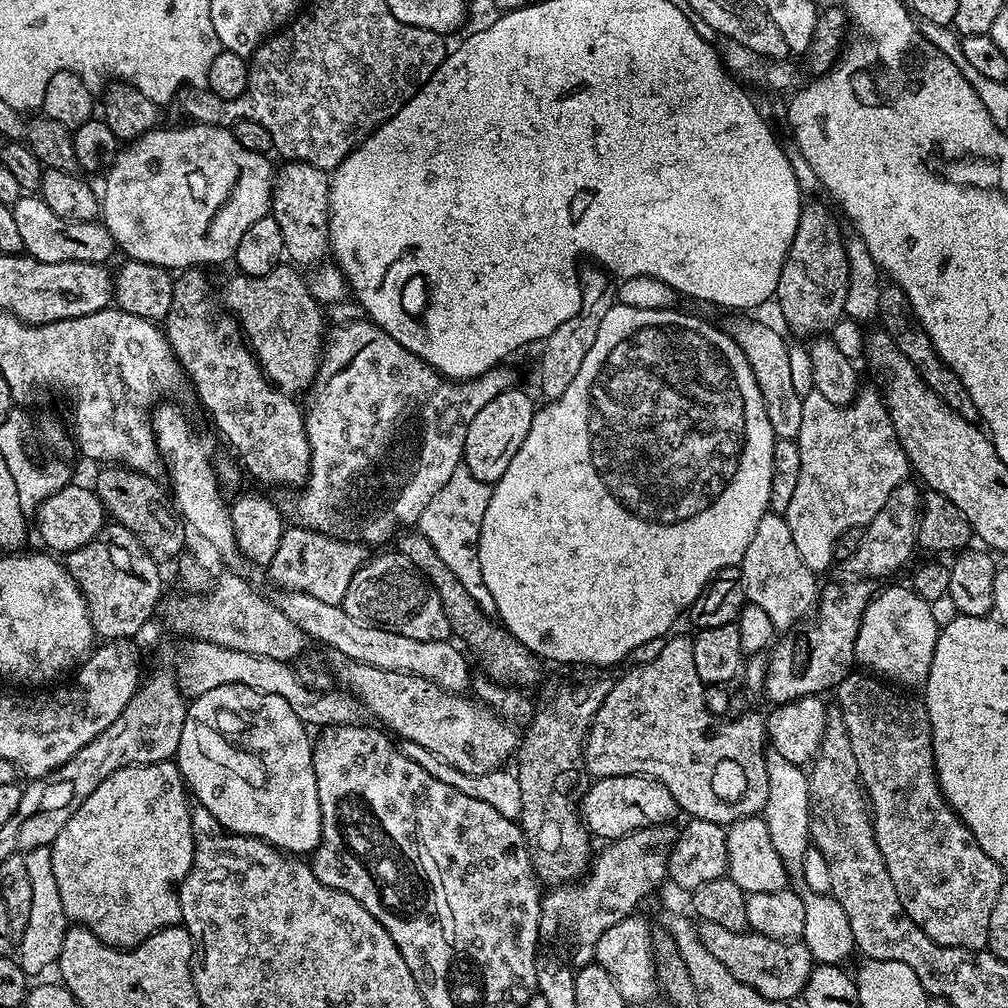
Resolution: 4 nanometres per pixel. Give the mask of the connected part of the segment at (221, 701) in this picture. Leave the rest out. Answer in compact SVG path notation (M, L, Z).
M242 684L222 685L193 699L188 704L186 722L182 726L182 742L178 742L174 763L180 768L180 777L183 778L189 793L194 797L195 803L199 807L210 810L210 814L214 814L214 818L218 818L221 828L229 832L236 832L239 836L253 836L264 840L285 854L304 854L300 852L310 854L320 844L322 814L318 802L318 782L312 761L313 741L310 736L308 740L308 732L309 729L299 720L298 715L294 714L286 699L279 697L278 694L264 693L262 690L252 689L250 686Z

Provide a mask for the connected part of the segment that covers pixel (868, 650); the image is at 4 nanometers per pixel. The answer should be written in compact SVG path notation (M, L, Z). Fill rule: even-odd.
M911 586L877 591L866 606L858 626L856 664L885 681L893 682L901 689L923 689L928 682L938 635L938 625L931 608L931 603L922 599Z

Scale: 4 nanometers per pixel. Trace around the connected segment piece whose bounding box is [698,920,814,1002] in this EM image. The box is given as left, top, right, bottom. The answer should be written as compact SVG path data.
M709 920L699 925L698 931L706 950L710 950L710 954L714 954L714 958L718 958L718 962L722 962L722 966L726 966L726 970L730 970L738 982L758 990L762 998L791 1002L795 996L797 999L803 993L814 961L810 950L799 939L775 940L751 930L735 932Z

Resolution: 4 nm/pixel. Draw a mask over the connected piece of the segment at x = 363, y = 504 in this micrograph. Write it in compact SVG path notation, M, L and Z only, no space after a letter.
M364 318L359 319L353 324L344 324L341 328L336 328L333 332L331 329L327 333L320 357L320 368L303 397L305 400L302 400L304 425L310 442L310 470L307 480L302 485L304 493L296 500L295 523L301 528L321 532L323 536L333 536L339 540L355 540L357 544L373 546L372 544L380 544L383 540L391 541L405 526L415 525L419 521L422 510L426 510L430 498L434 498L434 494L438 494L438 490L442 490L442 486L450 482L450 474L454 474L454 470L461 467L466 430L474 414L478 414L478 410L482 410L486 402L498 398L498 394L513 387L514 380L508 366L491 368L486 374L473 380L459 382L449 380L447 376L441 376L433 365L427 364L425 360L402 347L397 340L390 338L390 334L386 334L386 330L382 330L380 325Z

